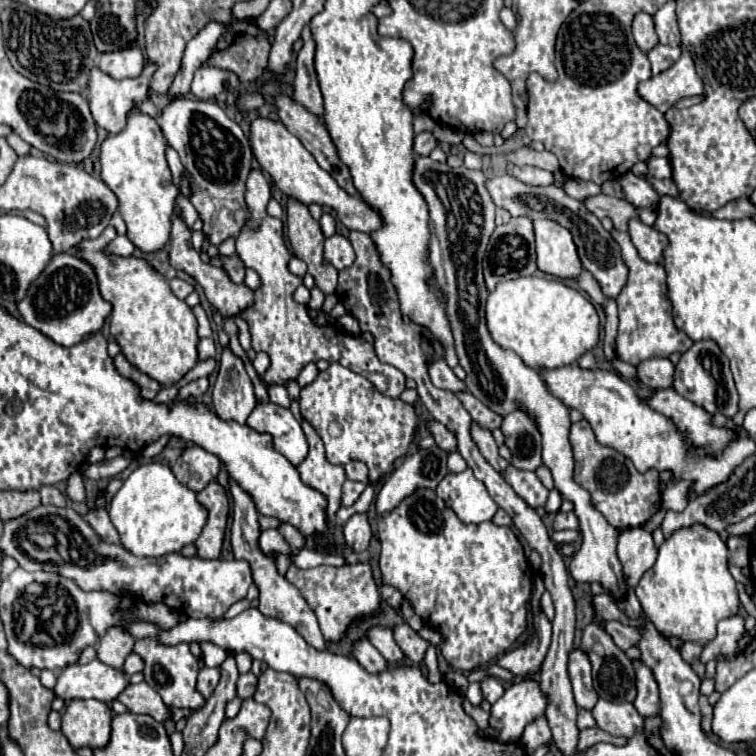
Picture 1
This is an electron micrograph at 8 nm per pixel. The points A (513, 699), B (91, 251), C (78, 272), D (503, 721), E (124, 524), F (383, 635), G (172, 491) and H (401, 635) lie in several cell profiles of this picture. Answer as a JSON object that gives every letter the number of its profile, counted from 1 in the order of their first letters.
{"A":1,"B":2,"C":3,"D":1,"E":4,"F":5,"G":4,"H":6}

